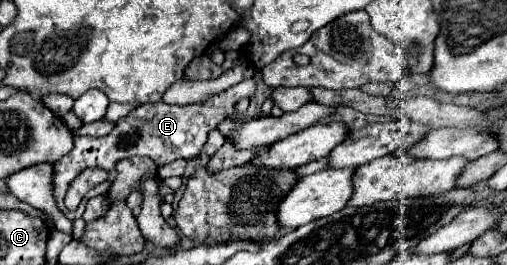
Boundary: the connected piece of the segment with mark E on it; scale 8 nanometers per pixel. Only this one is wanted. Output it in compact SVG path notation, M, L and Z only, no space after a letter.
M247 79L247 81L241 81L241 83L237 83L235 87L223 91L223 93L211 95L211 97L207 97L207 101L201 101L201 103L195 103L195 105L167 105L163 101L145 103L145 105L133 109L131 113L127 113L125 117L121 117L115 123L115 129L107 137L99 137L97 139L97 137L75 135L75 147L71 149L71 153L67 153L65 157L61 157L55 163L53 185L55 185L55 201L59 205L59 211L65 217L69 217L71 221L83 217L87 201L97 197L97 195L105 195L109 191L109 187L111 187L111 179L107 183L101 183L95 189L91 189L85 195L85 199L81 201L79 209L73 211L73 213L63 203L71 181L87 167L101 167L101 169L109 171L111 177L115 177L113 175L115 173L115 161L121 161L125 157L137 155L137 145L147 145L147 157L151 157L157 165L167 165L167 163L171 163L171 161L179 158L189 160L196 157L200 154L202 147L207 141L207 133L211 129L215 129L223 119L233 115L235 103L239 99L253 97L253 91L255 91L255 81Z

